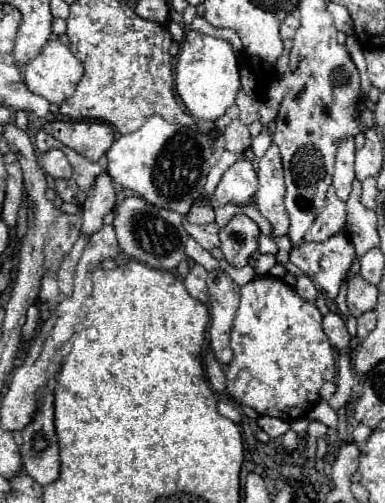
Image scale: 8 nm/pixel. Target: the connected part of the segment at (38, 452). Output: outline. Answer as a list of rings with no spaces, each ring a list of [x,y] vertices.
[[[51,392],[43,396],[39,416],[23,430],[23,464],[25,472],[41,486],[51,484],[59,476],[59,446],[53,426],[53,398]]]

